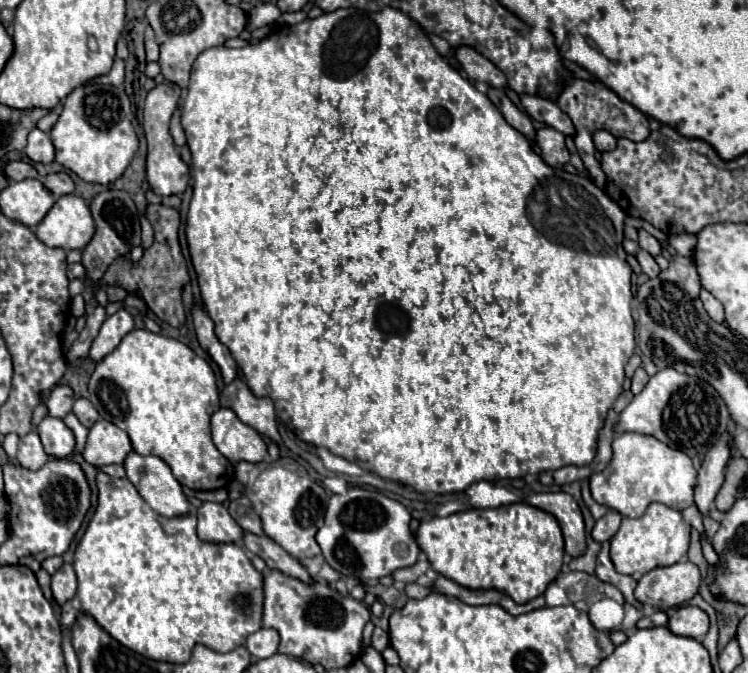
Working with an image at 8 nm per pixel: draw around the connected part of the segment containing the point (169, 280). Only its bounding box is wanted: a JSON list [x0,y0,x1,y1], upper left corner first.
[103,204,189,328]

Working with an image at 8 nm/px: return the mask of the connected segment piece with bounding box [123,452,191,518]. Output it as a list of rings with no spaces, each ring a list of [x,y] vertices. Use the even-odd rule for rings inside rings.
[[[129,452],[123,466],[127,470],[127,478],[135,484],[137,492],[157,514],[175,518],[191,512],[191,504],[181,484],[161,458]],[[141,466],[145,466],[143,472],[139,472]]]

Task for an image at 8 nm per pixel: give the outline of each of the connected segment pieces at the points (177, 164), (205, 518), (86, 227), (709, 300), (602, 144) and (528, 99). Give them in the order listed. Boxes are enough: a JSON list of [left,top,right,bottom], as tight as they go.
[[143,82,189,196],[197,502,245,544],[35,194,95,250],[701,290,725,322],[593,130,615,152],[521,94,575,136]]

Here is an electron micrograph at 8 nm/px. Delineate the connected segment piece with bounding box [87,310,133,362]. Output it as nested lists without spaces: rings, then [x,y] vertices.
[[[117,310],[113,316],[109,316],[97,338],[93,340],[91,350],[87,354],[87,360],[91,362],[101,362],[107,354],[111,354],[123,340],[125,334],[129,334],[133,330],[133,318],[127,310]]]

